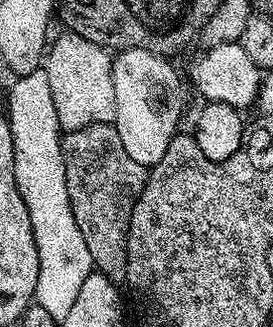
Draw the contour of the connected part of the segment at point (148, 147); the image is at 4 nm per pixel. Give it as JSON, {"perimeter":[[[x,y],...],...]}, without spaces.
{"perimeter":[[[131,47],[120,51],[112,63],[112,80],[114,81],[114,97],[116,98],[116,118],[114,126],[118,137],[122,137],[122,145],[138,165],[151,169],[158,161],[162,161],[162,153],[166,153],[166,145],[176,134],[180,123],[180,114],[184,111],[184,83],[180,75],[171,67],[169,60],[163,55],[155,55],[146,49]]]}

